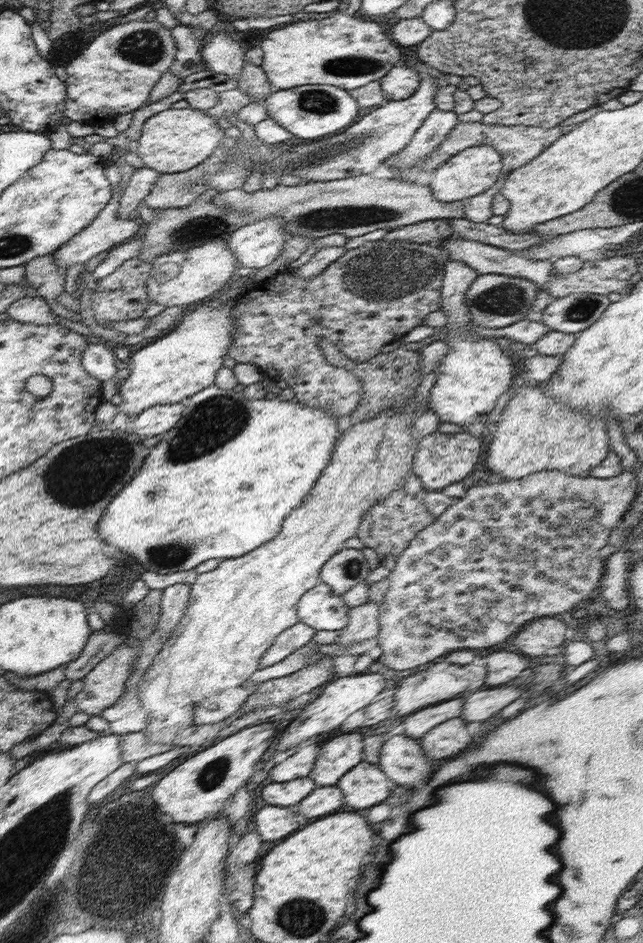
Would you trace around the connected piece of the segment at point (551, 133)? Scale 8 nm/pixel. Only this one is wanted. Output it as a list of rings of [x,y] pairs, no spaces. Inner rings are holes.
[[[481,121],[478,122],[457,122],[454,126],[454,130],[447,134],[446,138],[439,142],[437,149],[433,150],[433,153],[429,154],[429,157],[414,165],[413,168],[407,169],[392,169],[393,178],[398,180],[409,180],[414,182],[418,178],[418,173],[422,170],[434,170],[439,166],[442,166],[449,158],[452,158],[455,154],[470,148],[471,146],[480,146],[481,144],[487,144],[492,148],[495,148],[500,154],[502,159],[502,173],[504,170],[509,172],[515,171],[517,168],[532,162],[542,151],[545,151],[553,142],[556,142],[558,138],[562,136],[562,127],[556,125],[554,128],[540,128],[539,126],[504,126],[504,125],[485,125]]]

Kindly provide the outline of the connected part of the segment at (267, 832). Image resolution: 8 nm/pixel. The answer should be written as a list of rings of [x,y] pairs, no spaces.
[[[264,804],[256,811],[256,826],[258,834],[266,842],[284,840],[292,832],[300,828],[298,806],[274,806]]]

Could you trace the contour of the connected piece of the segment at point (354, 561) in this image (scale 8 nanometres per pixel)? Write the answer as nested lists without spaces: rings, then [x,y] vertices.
[[[343,547],[326,561],[319,578],[330,586],[334,594],[342,597],[355,584],[365,582],[370,571],[361,550]]]

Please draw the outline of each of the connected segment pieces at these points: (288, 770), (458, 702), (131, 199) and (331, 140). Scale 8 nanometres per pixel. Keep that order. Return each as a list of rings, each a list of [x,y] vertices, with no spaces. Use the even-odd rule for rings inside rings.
[[[315,741],[311,742],[282,763],[275,764],[269,772],[271,779],[274,782],[288,782],[309,776],[314,768],[319,747]]]
[[[454,698],[454,700],[448,700],[448,702],[418,710],[416,714],[408,716],[406,720],[402,718],[404,734],[410,736],[410,738],[422,738],[434,726],[438,726],[438,724],[442,724],[442,722],[454,718],[454,716],[460,716],[462,702],[464,702],[462,698]]]
[[[147,166],[136,169],[129,183],[125,186],[116,213],[120,220],[130,220],[132,211],[148,196],[150,189],[156,184],[161,172],[156,172]]]
[[[417,61],[413,67],[419,74],[419,87],[410,98],[388,100],[387,103],[372,110],[370,114],[366,114],[362,120],[358,120],[354,126],[350,126],[344,132],[322,137],[316,141],[310,141],[308,144],[294,144],[285,147],[279,158],[279,168],[284,170],[284,173],[296,174],[308,180],[332,181],[371,174],[387,158],[401,152],[422,127],[426,118],[437,109],[434,97],[440,88],[434,82],[434,77],[426,72],[426,64]]]

